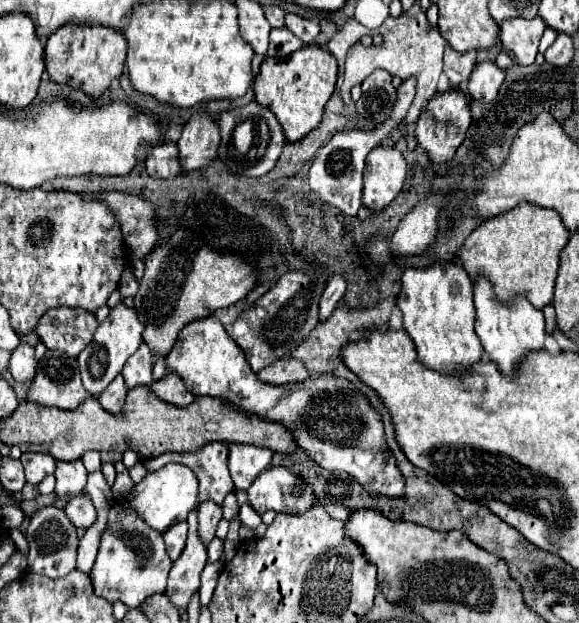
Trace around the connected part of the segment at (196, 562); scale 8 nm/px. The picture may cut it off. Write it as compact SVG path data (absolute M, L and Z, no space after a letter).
M196 511L188 513L188 541L182 551L182 555L174 561L168 577L168 597L176 607L186 607L190 597L200 589L200 573L206 565L206 547L200 543L198 537L198 521L196 521Z

